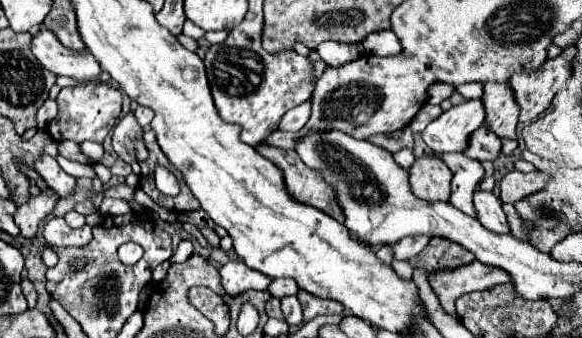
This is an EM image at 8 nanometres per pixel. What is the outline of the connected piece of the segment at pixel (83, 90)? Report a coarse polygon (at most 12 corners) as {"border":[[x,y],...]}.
{"border":[[105,83],[65,87],[47,131],[53,139],[103,141],[121,113]]}

